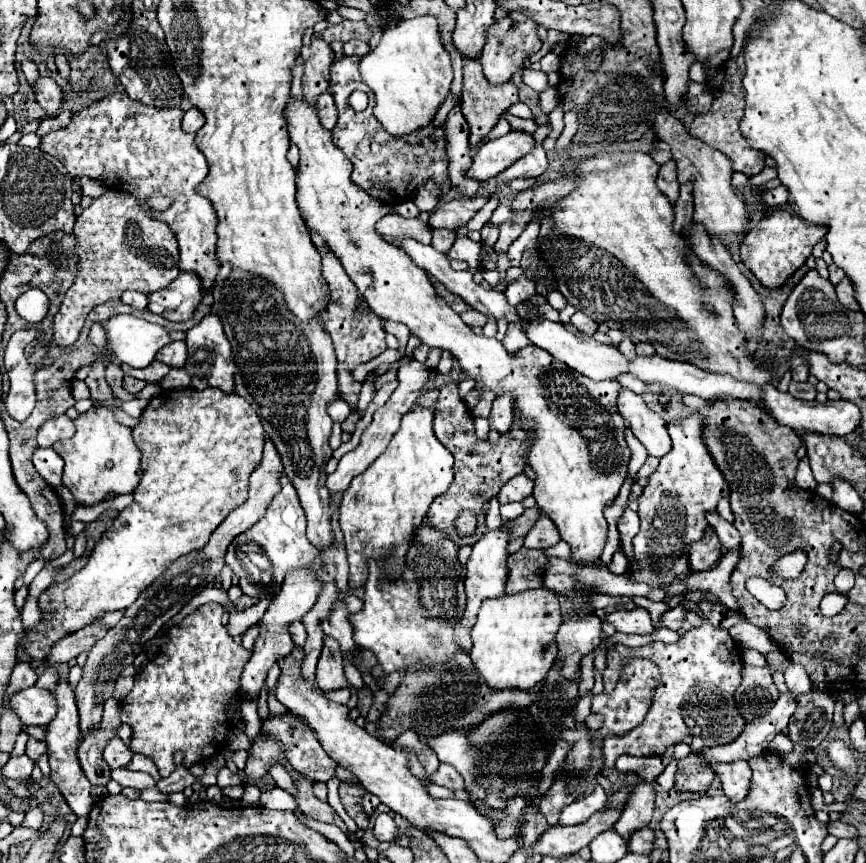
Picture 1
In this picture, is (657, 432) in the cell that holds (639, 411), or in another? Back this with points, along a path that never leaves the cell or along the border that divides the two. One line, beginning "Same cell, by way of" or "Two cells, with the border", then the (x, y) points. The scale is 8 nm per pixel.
Same cell, by way of (647, 421)

